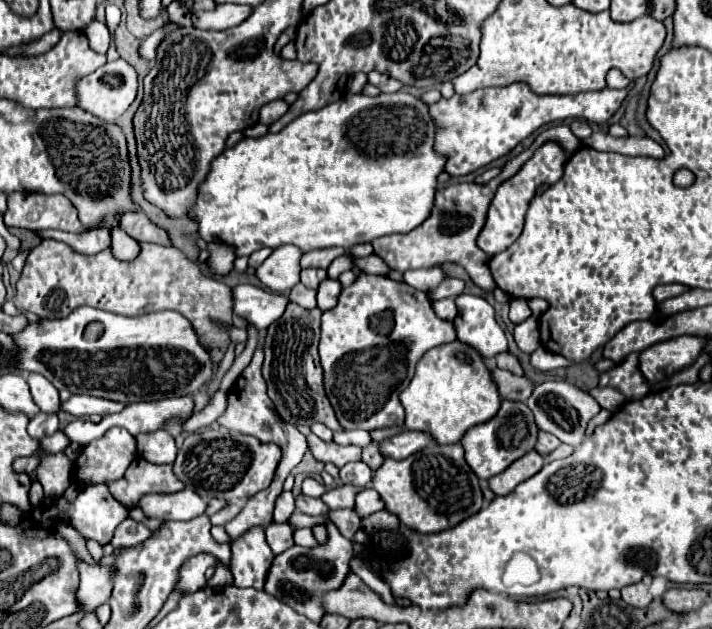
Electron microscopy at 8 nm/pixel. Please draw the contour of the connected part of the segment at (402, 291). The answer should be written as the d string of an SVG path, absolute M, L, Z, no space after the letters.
M359 275L351 287L341 291L337 307L323 313L321 323L321 343L319 355L325 371L325 393L337 413L339 423L345 429L381 429L403 425L403 405L399 393L409 385L413 377L415 363L421 355L433 347L455 341L453 323L441 323L437 319L427 293L409 287L407 283L397 283L379 275Z

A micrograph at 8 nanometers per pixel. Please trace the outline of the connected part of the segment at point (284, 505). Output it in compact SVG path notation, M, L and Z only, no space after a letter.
M283 491L283 493L277 497L273 521L275 521L275 523L289 523L289 517L291 517L293 511L295 511L295 499L293 499L293 495L291 495L289 491Z

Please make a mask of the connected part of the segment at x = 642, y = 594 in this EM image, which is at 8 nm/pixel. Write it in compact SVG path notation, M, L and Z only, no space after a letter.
M645 577L639 583L627 585L621 589L621 599L631 607L647 607L653 601L649 593L649 585L651 585L651 577Z

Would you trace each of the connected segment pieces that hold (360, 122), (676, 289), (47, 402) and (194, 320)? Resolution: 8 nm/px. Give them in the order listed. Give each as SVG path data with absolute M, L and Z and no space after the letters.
M397 91L391 95L381 93L379 97L347 95L347 97L331 103L331 105L325 105L317 111L309 111L309 113L299 115L295 121L291 121L279 133L267 133L267 135L257 137L257 139L241 139L235 147L225 149L211 163L211 171L207 173L205 181L199 185L197 199L189 207L187 215L199 223L199 235L205 243L211 243L213 239L217 239L219 243L231 245L237 257L243 257L243 255L249 257L253 251L261 249L261 245L271 247L271 249L277 249L281 245L295 245L303 253L309 253L309 251L327 249L327 247L351 249L353 245L371 243L373 239L383 237L383 235L409 233L427 219L427 215L433 207L433 193L437 189L437 175L443 171L445 157L441 157L433 151L433 139L435 139L435 127L433 127L433 121L429 119L427 105L421 99L417 99L409 93L403 93L403 91Z
M657 285L653 289L653 297L655 301L665 301L669 297L675 297L675 295L681 295L683 291L687 291L687 287L681 287L681 285Z
M29 373L27 375L27 383L31 387L31 395L33 401L37 403L37 407L41 411L49 411L49 413L57 413L57 405L59 401L59 391L53 387L51 381L47 381L43 375L39 373Z
M45 239L41 241L21 271L17 281L15 305L35 313L37 317L57 319L67 317L73 309L81 305L107 307L111 313L119 315L143 315L159 309L173 309L187 317L197 333L199 343L211 357L213 377L205 383L205 389L215 379L215 373L225 357L229 345L227 329L233 325L233 293L231 287L215 277L203 275L199 265L187 259L175 247L163 247L155 243L139 243L141 251L131 261L119 261L105 249L97 255L81 255L69 245Z

